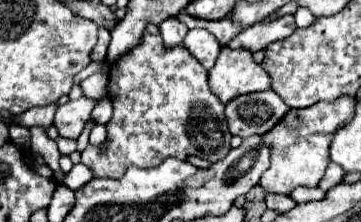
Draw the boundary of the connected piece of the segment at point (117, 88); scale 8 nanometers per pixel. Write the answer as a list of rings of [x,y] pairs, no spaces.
[[[144,34],[142,42],[134,50],[112,64],[108,98],[114,106],[114,116],[106,124],[110,146],[106,152],[100,152],[98,146],[88,144],[82,152],[82,164],[90,166],[94,170],[94,176],[98,178],[120,178],[130,166],[152,168],[168,156],[186,160],[188,154],[194,154],[210,162],[218,162],[230,150],[232,134],[228,132],[228,124],[224,118],[224,104],[210,90],[208,72],[200,66],[196,58],[192,58],[192,54],[188,54],[184,46],[174,46],[172,50],[168,50],[164,48],[160,36]]]

